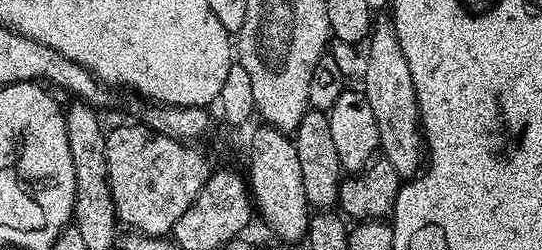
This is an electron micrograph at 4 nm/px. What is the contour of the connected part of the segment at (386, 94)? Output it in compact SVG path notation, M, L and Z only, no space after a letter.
M375 20L366 47L366 70L362 73L361 88L368 99L368 107L372 107L372 115L376 115L381 156L396 167L399 177L413 178L424 165L424 134L418 120L418 100L416 87L412 83L412 71L408 71L408 59L404 59L404 51L396 39L393 20Z

